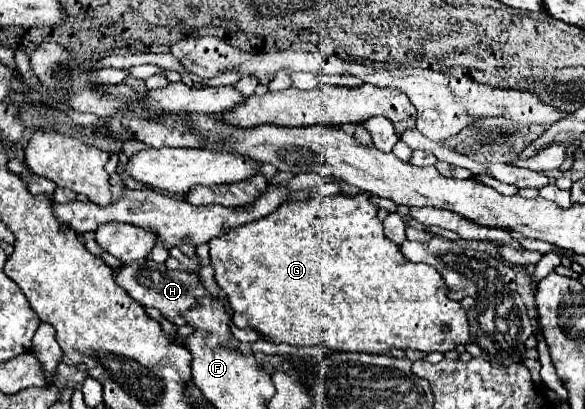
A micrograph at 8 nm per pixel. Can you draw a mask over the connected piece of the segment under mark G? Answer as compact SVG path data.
M358 193L358 195L334 195L334 197L310 197L306 201L296 201L296 203L282 203L274 213L260 221L252 221L248 225L236 227L228 231L222 237L214 237L208 241L210 245L210 263L214 267L214 277L216 283L224 289L228 295L228 301L232 305L232 321L236 327L246 329L250 325L256 329L264 339L272 339L274 343L288 343L288 345L326 345L334 351L364 351L370 354L388 353L390 349L418 349L424 353L430 351L452 351L460 343L468 343L470 339L470 323L468 323L468 311L460 305L460 301L454 301L448 297L448 287L444 285L442 275L426 265L426 263L410 263L404 259L400 247L392 241L388 241L382 233L382 221L376 217L378 207L368 201L368 193Z

